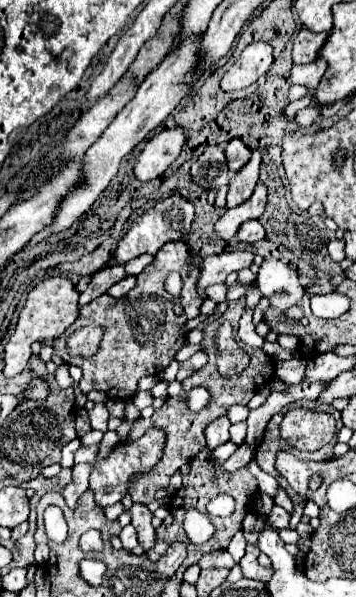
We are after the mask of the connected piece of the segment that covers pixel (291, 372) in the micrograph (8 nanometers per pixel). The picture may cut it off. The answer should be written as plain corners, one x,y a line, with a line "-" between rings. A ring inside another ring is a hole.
295,355
293,359
289,361
281,361
275,365
275,375
289,383
289,385
295,385
295,383
301,383
303,377
305,377
305,367
307,367
307,361
299,355

